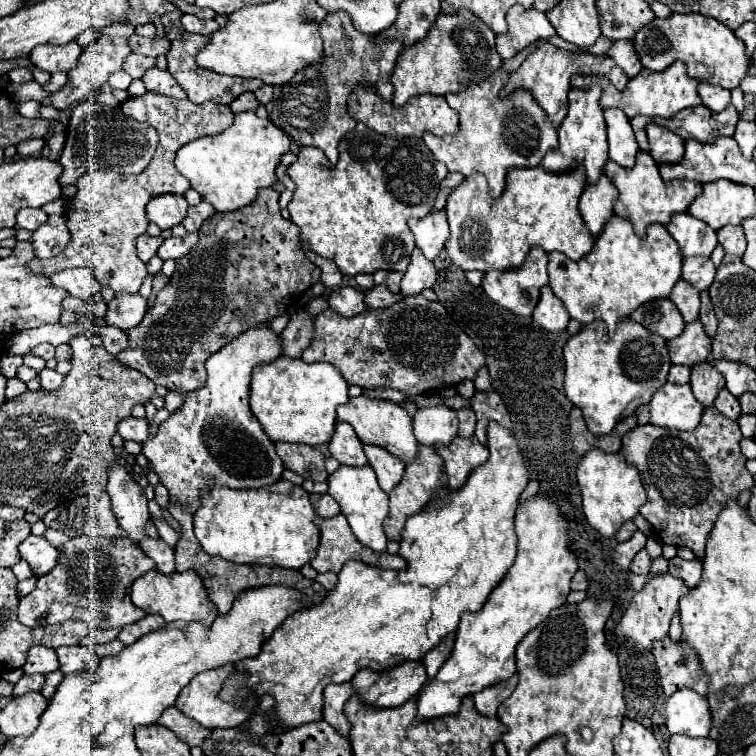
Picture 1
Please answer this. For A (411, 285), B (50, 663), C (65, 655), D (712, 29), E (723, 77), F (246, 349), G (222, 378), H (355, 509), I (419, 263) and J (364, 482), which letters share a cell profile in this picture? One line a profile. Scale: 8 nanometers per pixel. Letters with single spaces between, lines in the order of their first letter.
A I
B
C
D E
F G
H J

